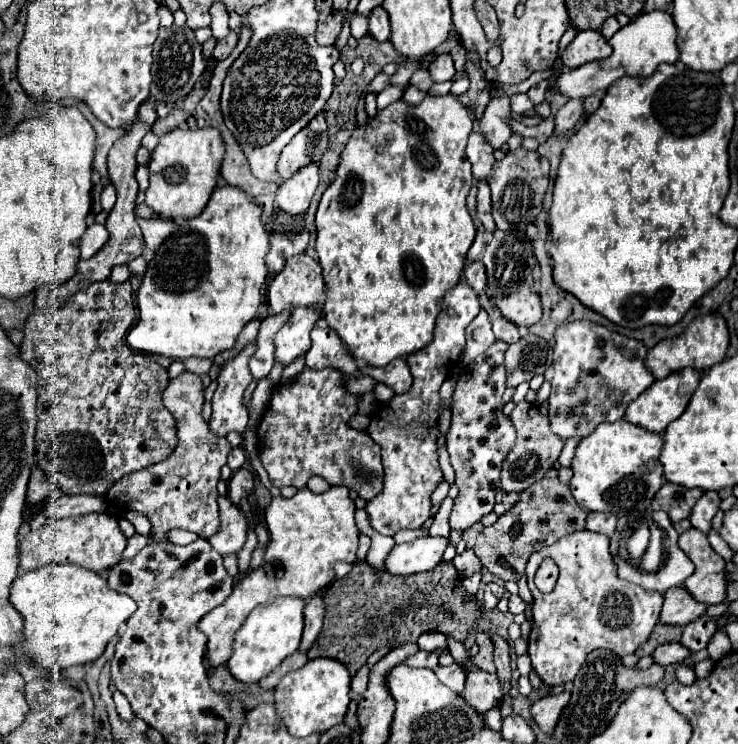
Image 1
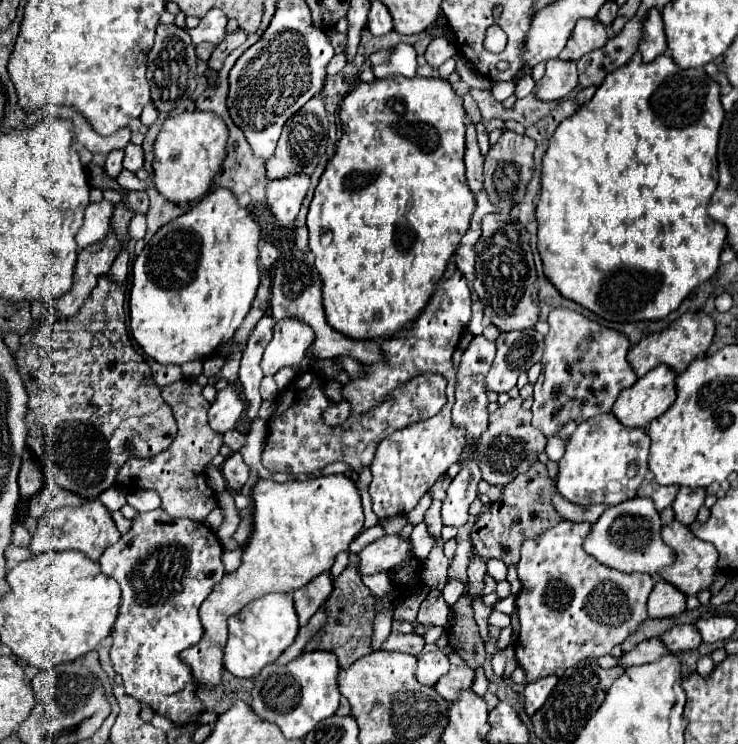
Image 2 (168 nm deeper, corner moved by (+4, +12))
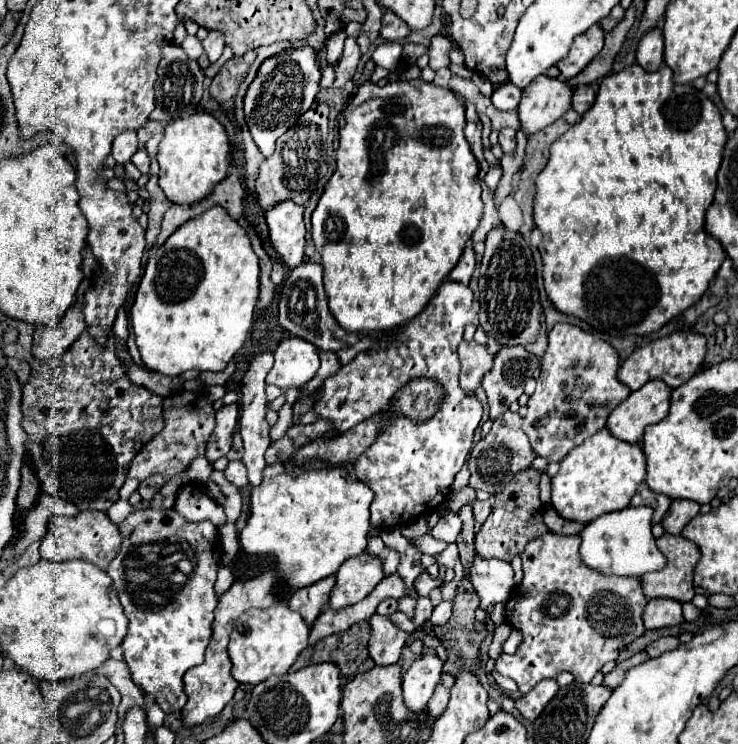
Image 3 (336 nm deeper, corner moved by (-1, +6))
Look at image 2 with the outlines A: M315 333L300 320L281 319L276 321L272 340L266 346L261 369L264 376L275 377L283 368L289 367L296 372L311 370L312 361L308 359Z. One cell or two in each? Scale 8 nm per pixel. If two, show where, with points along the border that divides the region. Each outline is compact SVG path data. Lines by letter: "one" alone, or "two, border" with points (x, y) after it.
A: one

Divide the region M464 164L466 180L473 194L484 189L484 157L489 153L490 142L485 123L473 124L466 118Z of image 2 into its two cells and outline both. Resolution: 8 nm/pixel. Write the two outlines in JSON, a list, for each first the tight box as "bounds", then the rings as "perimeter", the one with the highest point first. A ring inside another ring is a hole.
[{"bounds":[464,118,484,194],"perimeter":[[[466,118],[464,164],[466,180],[473,194],[484,189],[484,157],[480,152],[476,124]]]},{"bounds":[476,123,490,157],"perimeter":[[[485,123],[476,124],[478,143],[480,147],[480,152],[483,155],[483,157],[486,157],[486,155],[489,153],[490,150],[490,142],[485,127],[486,127]]]}]

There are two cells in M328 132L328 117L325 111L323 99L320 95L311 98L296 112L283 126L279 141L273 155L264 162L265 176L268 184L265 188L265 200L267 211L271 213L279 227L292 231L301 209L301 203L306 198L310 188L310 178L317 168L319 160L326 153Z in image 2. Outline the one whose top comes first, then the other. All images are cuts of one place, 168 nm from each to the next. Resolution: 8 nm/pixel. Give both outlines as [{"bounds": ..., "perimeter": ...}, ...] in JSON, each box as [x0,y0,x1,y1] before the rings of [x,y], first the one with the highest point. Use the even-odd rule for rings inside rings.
[{"bounds":[264,95,327,181],"perimeter":[[[317,95],[306,102],[283,126],[283,131],[281,131],[275,152],[264,162],[267,179],[274,181],[293,175],[311,176],[317,168],[319,160],[326,153],[327,132],[327,113],[323,99],[321,99],[320,95]]]},{"bounds":[264,175,309,231],"perimeter":[[[293,175],[266,184],[264,204],[279,227],[286,231],[294,229],[309,183],[307,175]]]}]

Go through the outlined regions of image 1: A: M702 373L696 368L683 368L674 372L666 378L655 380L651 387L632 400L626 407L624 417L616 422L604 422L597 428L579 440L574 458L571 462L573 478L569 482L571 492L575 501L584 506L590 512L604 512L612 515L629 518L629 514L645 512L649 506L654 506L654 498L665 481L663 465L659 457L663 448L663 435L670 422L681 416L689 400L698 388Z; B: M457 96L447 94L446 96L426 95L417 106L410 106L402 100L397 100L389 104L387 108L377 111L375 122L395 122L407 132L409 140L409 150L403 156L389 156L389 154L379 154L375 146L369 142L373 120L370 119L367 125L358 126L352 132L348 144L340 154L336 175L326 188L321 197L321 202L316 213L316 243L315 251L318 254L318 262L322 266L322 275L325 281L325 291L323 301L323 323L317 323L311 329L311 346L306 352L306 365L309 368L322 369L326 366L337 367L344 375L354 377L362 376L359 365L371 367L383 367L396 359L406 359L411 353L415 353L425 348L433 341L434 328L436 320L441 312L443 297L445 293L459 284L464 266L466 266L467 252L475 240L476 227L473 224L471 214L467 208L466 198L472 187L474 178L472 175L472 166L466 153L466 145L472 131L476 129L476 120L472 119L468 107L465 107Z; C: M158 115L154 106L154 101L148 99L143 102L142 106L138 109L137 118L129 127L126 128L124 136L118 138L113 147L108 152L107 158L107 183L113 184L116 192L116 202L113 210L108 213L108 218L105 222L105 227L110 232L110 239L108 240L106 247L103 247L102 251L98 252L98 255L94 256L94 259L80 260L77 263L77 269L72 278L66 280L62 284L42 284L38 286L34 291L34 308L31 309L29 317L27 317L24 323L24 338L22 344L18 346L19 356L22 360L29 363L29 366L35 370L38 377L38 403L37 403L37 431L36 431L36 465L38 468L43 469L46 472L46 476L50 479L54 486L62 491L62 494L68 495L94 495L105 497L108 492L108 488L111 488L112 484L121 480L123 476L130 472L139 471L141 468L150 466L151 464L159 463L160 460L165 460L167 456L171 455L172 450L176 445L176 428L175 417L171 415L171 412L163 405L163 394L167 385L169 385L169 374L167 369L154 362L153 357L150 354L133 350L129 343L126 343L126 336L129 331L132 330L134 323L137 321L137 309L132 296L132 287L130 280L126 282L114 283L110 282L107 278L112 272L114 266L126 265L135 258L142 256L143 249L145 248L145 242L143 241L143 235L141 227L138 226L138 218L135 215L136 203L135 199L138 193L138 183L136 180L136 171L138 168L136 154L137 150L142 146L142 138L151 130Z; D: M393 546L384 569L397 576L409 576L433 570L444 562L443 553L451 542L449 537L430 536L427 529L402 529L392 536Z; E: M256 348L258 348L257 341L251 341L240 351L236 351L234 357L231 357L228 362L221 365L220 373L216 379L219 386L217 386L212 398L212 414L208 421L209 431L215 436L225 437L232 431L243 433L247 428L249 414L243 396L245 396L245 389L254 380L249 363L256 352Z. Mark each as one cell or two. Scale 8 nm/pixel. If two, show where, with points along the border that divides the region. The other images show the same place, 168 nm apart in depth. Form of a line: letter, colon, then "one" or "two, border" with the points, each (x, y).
A: two, border (623, 417), (636, 425), (662, 435)
B: two, border (322, 323), (336, 333), (345, 349), (359, 364)
C: two, border (106, 279), (88, 283), (73, 292), (57, 307), (39, 307), (34, 305)
D: two, border (429, 536), (421, 535), (396, 545)
E: one

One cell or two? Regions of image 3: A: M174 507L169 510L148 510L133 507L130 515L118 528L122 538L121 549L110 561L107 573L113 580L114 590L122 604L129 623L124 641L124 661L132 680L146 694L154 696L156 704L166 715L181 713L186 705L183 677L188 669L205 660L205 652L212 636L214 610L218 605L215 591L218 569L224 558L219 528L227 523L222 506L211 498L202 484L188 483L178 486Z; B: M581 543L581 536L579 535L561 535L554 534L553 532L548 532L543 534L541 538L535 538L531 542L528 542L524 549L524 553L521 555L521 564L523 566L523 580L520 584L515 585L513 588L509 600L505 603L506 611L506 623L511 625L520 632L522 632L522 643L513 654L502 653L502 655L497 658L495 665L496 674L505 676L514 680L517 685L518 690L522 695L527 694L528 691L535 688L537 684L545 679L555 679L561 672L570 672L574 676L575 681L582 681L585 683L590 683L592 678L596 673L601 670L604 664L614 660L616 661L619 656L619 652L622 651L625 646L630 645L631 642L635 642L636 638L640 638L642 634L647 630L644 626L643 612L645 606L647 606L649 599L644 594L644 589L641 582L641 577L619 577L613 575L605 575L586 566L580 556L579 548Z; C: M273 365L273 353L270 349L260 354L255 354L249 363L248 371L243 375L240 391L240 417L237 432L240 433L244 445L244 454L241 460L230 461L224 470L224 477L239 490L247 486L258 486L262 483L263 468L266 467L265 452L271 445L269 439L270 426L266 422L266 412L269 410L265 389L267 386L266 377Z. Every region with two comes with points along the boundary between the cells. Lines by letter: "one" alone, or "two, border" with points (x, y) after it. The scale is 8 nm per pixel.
A: two, border (172, 508), (188, 521), (207, 520), (218, 529)
B: one
C: two, border (241, 460), (247, 470), (247, 478), (251, 485)

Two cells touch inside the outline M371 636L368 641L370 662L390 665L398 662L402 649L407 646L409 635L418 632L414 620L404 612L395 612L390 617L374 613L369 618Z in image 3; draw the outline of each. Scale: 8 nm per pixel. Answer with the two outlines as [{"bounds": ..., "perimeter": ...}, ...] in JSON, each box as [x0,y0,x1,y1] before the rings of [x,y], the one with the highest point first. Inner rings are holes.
[{"bounds":[389,612,418,635],"perimeter":[[[395,612],[389,619],[393,622],[394,626],[397,626],[399,630],[403,630],[403,632],[407,632],[409,635],[418,632],[414,620],[406,616],[404,612]]]},{"bounds":[368,613,409,665],"perimeter":[[[374,613],[369,618],[371,636],[368,641],[370,662],[390,665],[398,662],[402,649],[407,646],[409,634],[394,626],[389,617]]]}]

